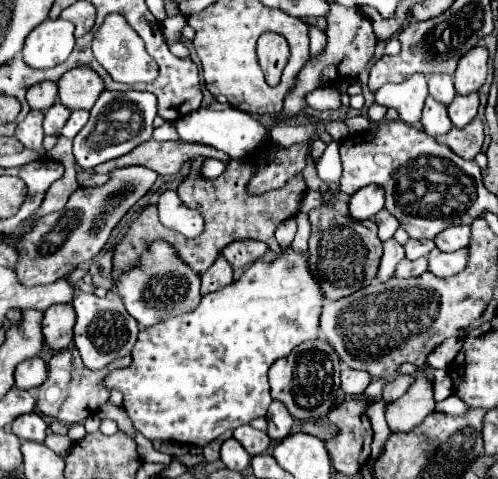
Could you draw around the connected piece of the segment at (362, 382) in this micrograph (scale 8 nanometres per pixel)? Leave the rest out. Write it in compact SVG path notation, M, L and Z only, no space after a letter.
M345 368L341 372L341 390L347 396L361 396L369 386L369 382L371 382L371 376L367 372L351 370L351 368Z

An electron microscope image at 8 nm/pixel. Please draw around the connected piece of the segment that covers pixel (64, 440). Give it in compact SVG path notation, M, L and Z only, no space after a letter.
M49 434L46 437L44 444L51 448L53 452L57 452L57 454L61 454L69 444L71 444L71 440L69 440L69 436L59 436L59 434Z

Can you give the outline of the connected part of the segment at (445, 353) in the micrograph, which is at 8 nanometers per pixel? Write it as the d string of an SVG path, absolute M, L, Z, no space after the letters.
M447 340L447 342L439 344L439 346L427 356L427 364L429 364L431 368L435 368L435 370L437 370L437 368L447 368L447 366L455 360L455 356L459 354L461 346L463 346L461 340Z

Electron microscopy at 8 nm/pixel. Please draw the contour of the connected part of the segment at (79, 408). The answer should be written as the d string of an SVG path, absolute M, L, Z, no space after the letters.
M61 350L57 352L51 362L49 362L49 378L45 384L41 384L35 394L37 394L37 408L51 418L57 418L65 422L67 426L83 422L87 416L95 414L103 402L109 400L109 390L101 386L101 380L111 372L111 370L127 368L131 364L131 355L118 358L99 371L89 370L81 366L81 356L77 350Z

